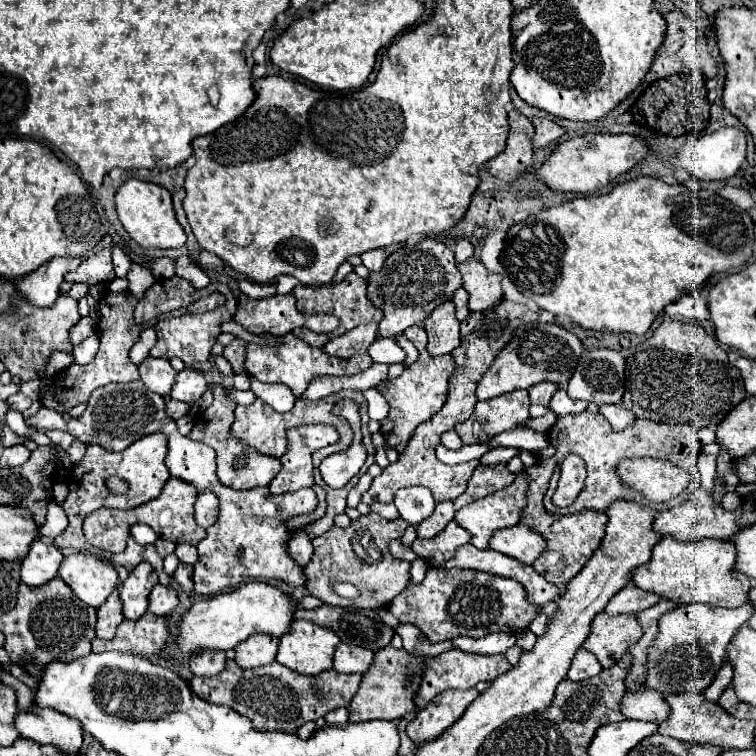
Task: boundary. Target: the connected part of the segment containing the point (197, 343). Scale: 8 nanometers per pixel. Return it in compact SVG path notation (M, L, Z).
M224 286L222 288L222 294L226 296L226 304L224 306L218 306L214 312L206 312L206 314L184 314L180 318L166 318L166 320L156 322L154 330L156 330L158 342L150 350L150 356L152 358L164 358L164 360L170 360L170 358L178 356L190 368L210 370L210 362L208 362L210 348L216 344L216 338L220 334L220 324L230 322L234 318L234 314L236 314L236 298L234 298L232 290L228 286Z

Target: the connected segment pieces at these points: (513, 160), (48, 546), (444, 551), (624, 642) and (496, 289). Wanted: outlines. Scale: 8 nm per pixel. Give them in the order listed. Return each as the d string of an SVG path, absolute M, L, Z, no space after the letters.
M518 110L508 112L510 134L506 140L506 150L492 160L488 160L490 172L500 180L516 180L532 164L532 136L534 124L530 118Z
M36 538L28 556L22 560L20 578L24 584L32 588L42 586L58 574L62 560L64 560L64 554L60 552L60 548L56 548L56 544Z
M452 520L444 528L444 532L440 532L438 536L428 538L428 540L416 538L412 542L412 550L430 562L431 566L439 567L454 556L458 546L468 544L468 542L470 542L470 534Z
M600 612L590 626L590 634L582 648L592 652L600 660L602 668L610 668L620 656L642 636L638 620L634 614L626 616L606 616Z
M476 258L458 264L458 270L462 274L464 288L470 294L468 308L472 312L486 312L488 308L494 308L496 304L500 304L500 300L504 300L504 292L500 286L502 276L488 272Z

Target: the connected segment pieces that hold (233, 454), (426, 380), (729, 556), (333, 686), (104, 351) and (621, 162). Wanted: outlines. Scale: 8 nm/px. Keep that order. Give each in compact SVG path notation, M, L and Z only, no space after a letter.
M210 384L210 386L212 386L214 402L206 410L200 410L194 416L194 426L188 436L192 440L200 440L216 450L218 478L224 486L230 486L234 490L250 490L256 486L268 486L272 482L272 478L276 476L276 472L280 472L280 460L272 458L272 456L264 456L232 436L230 428L232 428L232 420L234 420L234 408L238 404L234 400L230 400L228 390L222 384Z
M422 326L408 328L404 334L418 348L420 356L402 372L402 376L390 380L384 392L384 398L390 404L390 414L382 420L382 436L386 438L386 446L396 452L402 452L412 438L412 432L444 406L444 400L448 398L448 378L454 372L454 356L432 356L426 350L426 330Z
M664 536L652 548L650 562L632 570L632 582L638 588L646 592L654 592L676 604L702 602L710 606L738 608L748 600L750 582L748 576L736 572L734 560L736 560L736 550L730 540L704 538L696 542L682 542L682 540L674 540L672 536Z
M226 660L226 668L210 678L194 676L190 680L190 688L196 696L212 704L224 704L246 716L256 730L280 730L288 734L296 734L296 730L312 720L322 718L326 712L348 706L352 696L358 690L362 676L358 674L338 674L336 670L328 670L318 676L302 676L286 666L274 662L256 670L242 670L234 660Z
M108 292L104 298L100 298L98 310L102 314L102 322L96 328L96 334L100 338L100 350L96 358L90 364L72 364L70 368L60 372L56 380L52 382L50 390L40 398L42 406L54 408L58 412L70 412L76 404L88 402L90 394L100 386L106 386L110 382L132 382L140 378L138 366L134 366L128 360L128 350L138 342L140 332L142 332L142 326L134 322L136 304L138 300L132 298L130 292L122 292L122 294Z
M582 134L560 142L550 156L544 158L540 166L536 166L536 178L548 186L552 192L598 192L616 180L620 174L634 168L642 158L648 156L648 146L630 134Z

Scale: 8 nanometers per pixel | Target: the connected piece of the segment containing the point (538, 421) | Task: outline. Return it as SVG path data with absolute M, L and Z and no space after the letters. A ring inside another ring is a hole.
M548 412L542 418L530 418L528 422L524 422L520 428L530 428L536 432L550 432L550 428L556 424L556 416L552 412Z

